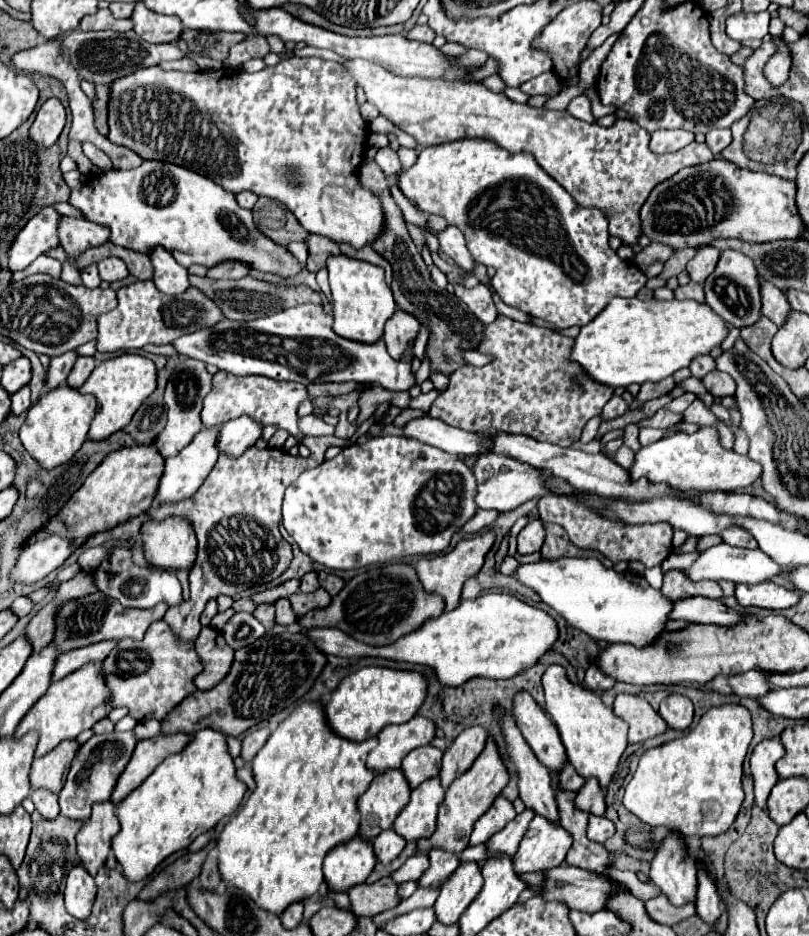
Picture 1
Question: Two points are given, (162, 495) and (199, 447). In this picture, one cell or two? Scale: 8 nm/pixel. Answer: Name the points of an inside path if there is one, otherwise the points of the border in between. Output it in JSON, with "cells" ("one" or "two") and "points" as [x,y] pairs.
{"cells":"one","points":[[180,470]]}

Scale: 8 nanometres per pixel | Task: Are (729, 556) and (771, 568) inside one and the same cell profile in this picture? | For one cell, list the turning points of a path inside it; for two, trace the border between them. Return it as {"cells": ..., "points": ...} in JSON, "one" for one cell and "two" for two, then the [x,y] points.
{"cells":"one","points":[[749,567]]}

